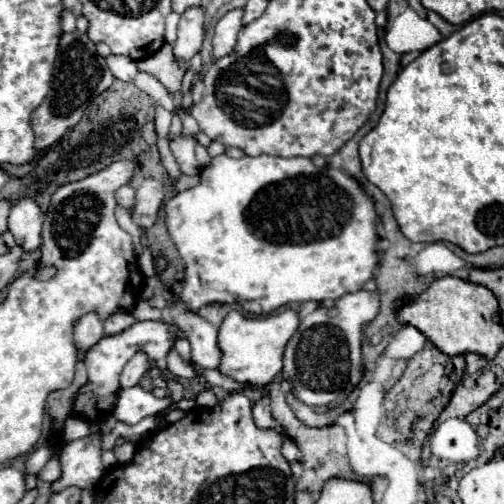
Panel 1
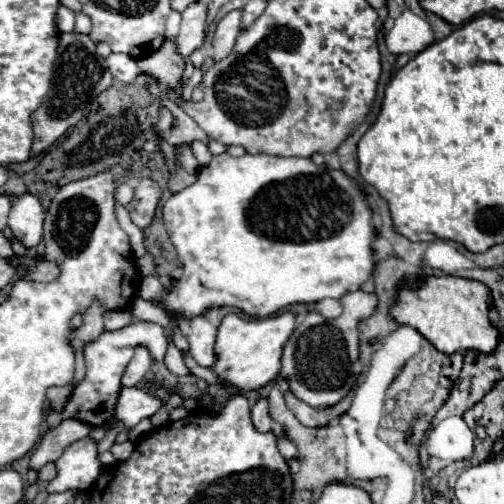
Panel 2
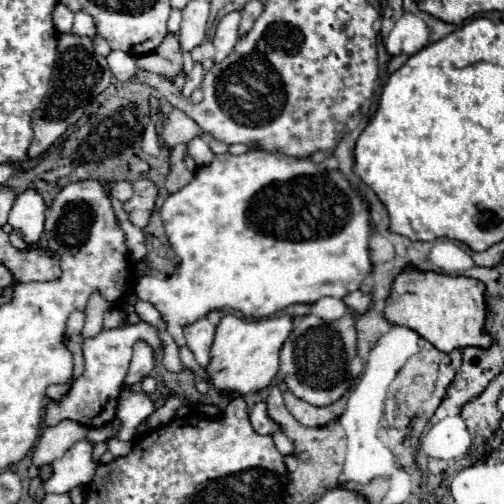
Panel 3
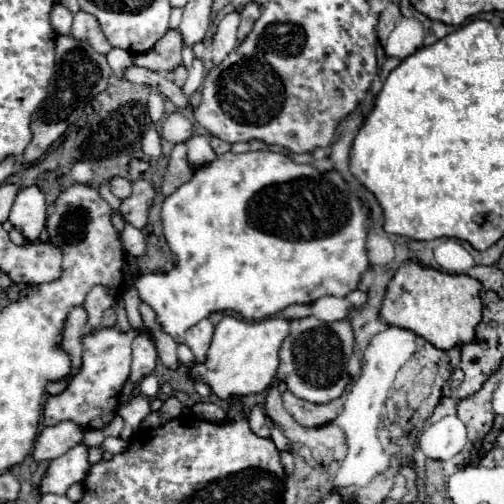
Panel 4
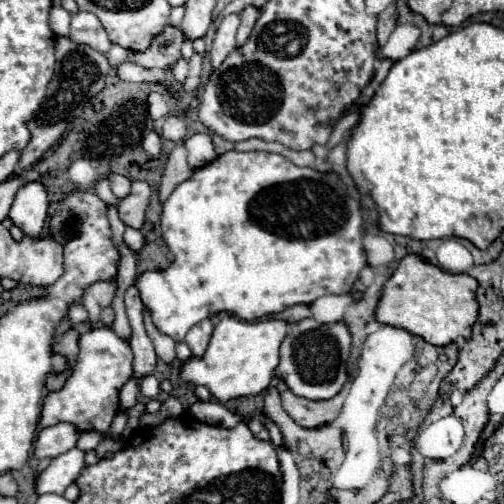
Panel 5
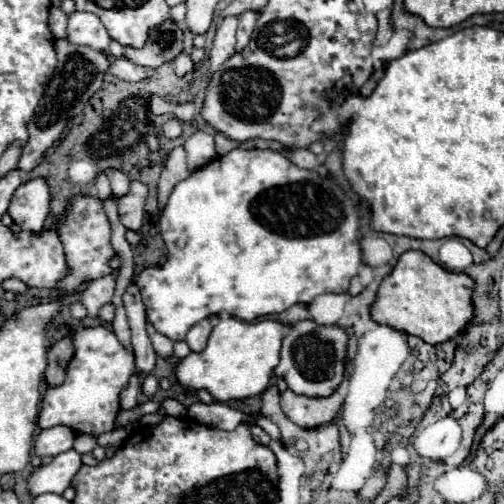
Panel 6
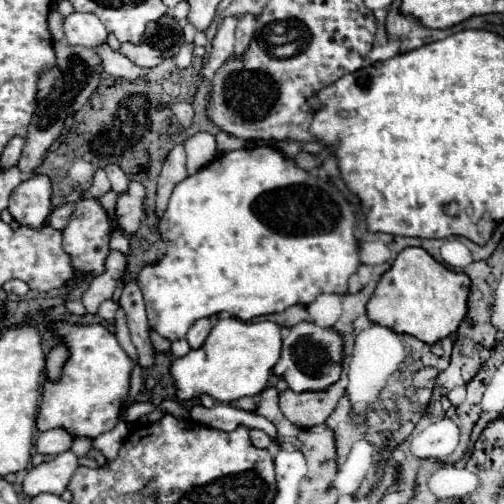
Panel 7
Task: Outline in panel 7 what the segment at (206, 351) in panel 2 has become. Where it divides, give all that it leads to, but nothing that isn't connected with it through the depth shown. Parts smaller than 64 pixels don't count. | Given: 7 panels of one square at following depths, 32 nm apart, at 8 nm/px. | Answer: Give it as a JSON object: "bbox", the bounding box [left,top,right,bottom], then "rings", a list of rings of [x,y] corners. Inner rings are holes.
{"bbox":[186,318,212,348],"rings":[[[200,318],[200,320],[196,320],[196,322],[190,326],[188,334],[186,334],[186,340],[188,340],[190,348],[200,348],[200,346],[204,344],[206,336],[210,334],[210,328],[212,328],[212,324],[210,324],[208,318]]]}

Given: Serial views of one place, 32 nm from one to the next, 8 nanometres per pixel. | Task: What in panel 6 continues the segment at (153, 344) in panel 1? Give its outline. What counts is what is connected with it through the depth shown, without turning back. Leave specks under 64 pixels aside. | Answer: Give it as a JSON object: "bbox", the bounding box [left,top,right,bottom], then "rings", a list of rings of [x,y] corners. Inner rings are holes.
{"bbox":[38,326,134,436],"rings":[[[104,326],[70,330],[68,336],[74,344],[74,356],[66,366],[66,376],[60,386],[48,386],[42,398],[38,416],[40,430],[54,426],[68,426],[76,434],[100,436],[114,430],[120,412],[120,394],[126,390],[134,372],[132,354],[118,342],[116,334]]]}

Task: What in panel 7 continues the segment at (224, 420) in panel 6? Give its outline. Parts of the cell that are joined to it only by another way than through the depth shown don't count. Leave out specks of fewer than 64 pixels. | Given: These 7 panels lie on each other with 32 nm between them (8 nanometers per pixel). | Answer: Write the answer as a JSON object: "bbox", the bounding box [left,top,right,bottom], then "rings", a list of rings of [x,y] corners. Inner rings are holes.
{"bbox":[190,404,276,438],"rings":[[[216,404],[214,408],[204,408],[204,406],[194,406],[190,410],[192,420],[218,428],[218,430],[234,430],[238,424],[246,426],[246,428],[258,428],[262,432],[266,432],[270,438],[276,438],[276,426],[266,420],[264,416],[258,416],[256,412],[246,412],[246,410],[238,410],[230,404]]]}

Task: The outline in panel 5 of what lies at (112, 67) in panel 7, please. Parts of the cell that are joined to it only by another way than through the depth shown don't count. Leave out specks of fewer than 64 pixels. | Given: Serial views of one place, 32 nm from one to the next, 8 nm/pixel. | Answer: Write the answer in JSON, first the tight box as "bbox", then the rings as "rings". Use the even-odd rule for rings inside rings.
{"bbox":[114,62,162,82],"rings":[[[122,62],[118,68],[114,68],[114,74],[126,82],[158,82],[162,80],[162,70],[158,68],[142,68],[132,62]]]}

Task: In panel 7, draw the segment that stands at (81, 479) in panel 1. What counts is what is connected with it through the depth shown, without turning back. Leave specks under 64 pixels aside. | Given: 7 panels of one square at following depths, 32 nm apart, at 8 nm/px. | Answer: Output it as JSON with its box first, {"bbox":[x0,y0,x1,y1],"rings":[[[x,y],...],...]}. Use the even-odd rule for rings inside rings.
{"bbox":[22,452,78,498],"rings":[[[62,452],[54,460],[30,468],[22,480],[22,492],[30,498],[42,492],[60,496],[66,490],[70,476],[74,474],[76,468],[78,468],[78,458],[72,452]]]}

